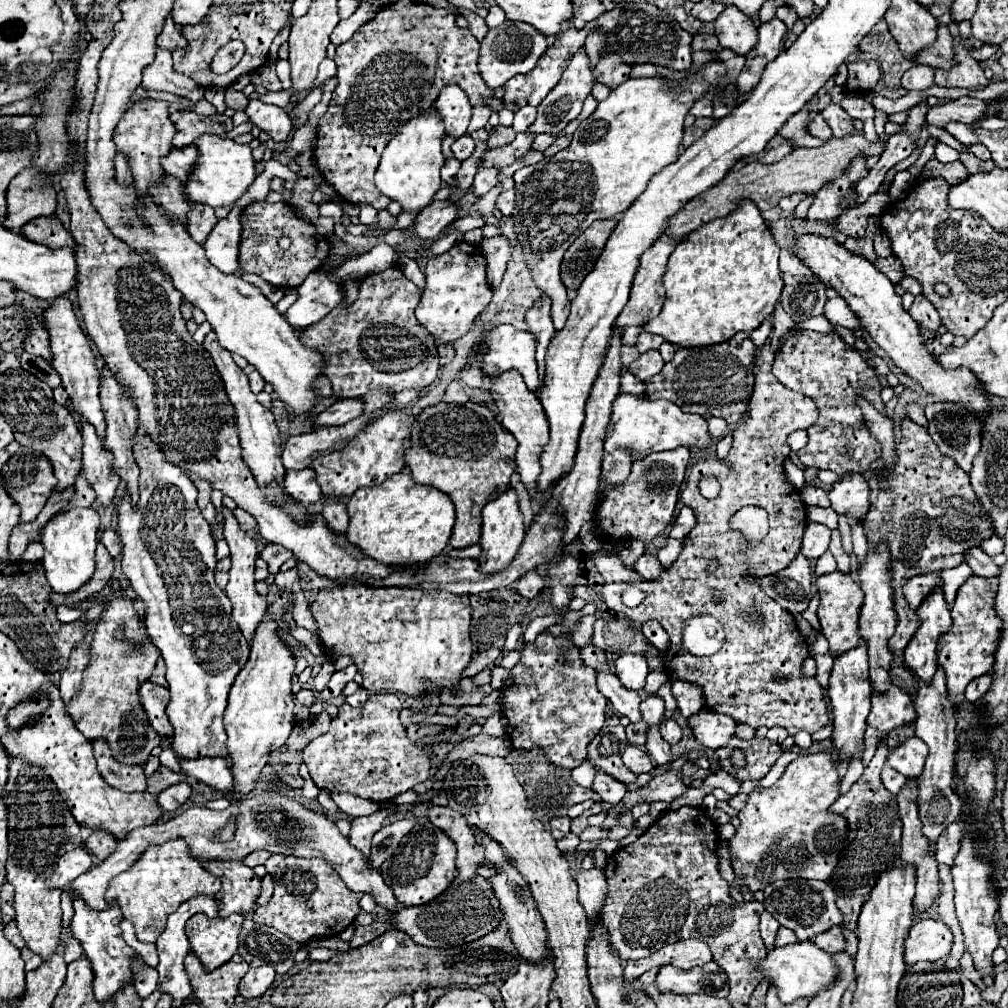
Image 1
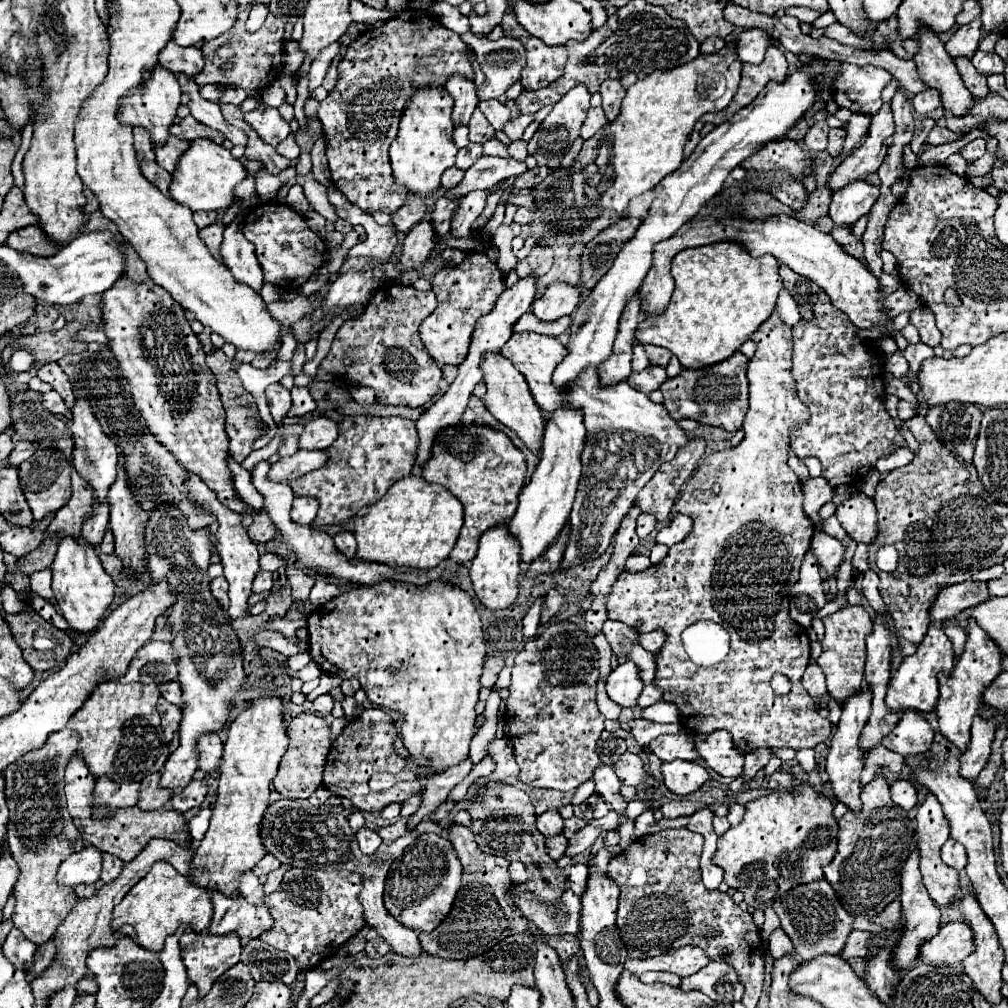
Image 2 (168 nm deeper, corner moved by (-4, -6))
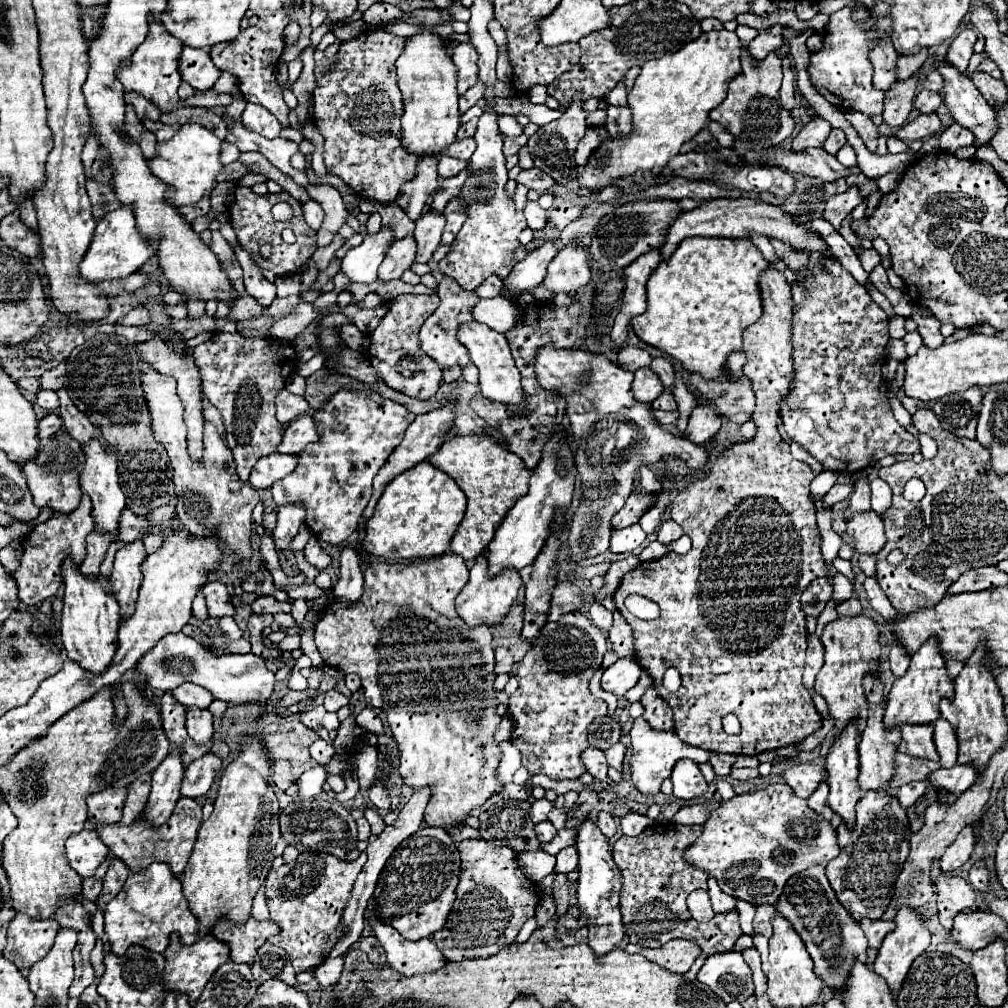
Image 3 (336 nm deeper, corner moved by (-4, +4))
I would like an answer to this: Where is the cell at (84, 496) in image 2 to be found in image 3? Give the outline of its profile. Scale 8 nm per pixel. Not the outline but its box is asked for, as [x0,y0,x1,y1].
[12,497,94,607]

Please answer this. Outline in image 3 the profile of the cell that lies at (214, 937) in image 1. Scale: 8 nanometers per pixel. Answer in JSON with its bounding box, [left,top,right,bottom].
[162,935,230,1007]

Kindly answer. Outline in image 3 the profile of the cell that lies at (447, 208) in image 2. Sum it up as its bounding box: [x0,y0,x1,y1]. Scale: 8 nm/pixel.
[414,211,444,263]

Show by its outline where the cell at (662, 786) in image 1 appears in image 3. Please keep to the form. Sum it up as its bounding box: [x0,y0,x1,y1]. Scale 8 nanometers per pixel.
[540,829,576,855]

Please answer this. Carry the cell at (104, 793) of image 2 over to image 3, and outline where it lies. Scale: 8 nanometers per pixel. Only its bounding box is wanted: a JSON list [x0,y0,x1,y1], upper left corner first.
[86,787,126,825]

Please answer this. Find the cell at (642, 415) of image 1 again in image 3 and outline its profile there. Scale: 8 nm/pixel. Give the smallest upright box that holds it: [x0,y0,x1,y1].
[534,345,708,563]

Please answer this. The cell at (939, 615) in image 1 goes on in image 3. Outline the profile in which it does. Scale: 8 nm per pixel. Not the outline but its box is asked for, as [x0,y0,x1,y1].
[884,637,954,727]

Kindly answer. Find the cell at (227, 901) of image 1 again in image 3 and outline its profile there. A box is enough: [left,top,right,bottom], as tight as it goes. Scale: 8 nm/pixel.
[214,917,278,965]

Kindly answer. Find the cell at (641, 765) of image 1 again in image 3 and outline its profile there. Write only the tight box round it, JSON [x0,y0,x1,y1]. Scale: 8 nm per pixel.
[606,743,626,769]

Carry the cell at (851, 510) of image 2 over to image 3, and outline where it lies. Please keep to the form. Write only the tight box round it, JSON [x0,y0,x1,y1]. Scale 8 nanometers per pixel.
[846,511,886,555]

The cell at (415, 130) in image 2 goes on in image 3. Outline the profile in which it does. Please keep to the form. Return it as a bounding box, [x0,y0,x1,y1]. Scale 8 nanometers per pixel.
[396,27,460,159]

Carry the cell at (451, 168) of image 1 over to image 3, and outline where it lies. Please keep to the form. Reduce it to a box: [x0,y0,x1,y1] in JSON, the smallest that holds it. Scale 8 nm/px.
[438,155,468,179]

